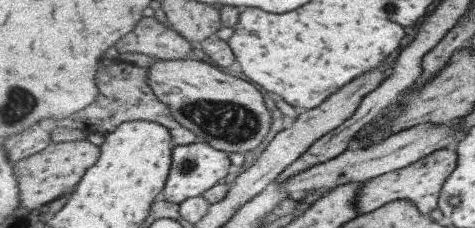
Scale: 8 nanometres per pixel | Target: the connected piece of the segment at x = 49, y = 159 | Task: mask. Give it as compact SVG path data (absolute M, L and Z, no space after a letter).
M86 139L75 140L75 142L61 142L45 148L43 152L29 156L27 160L17 162L17 180L21 182L20 192L21 204L27 208L39 208L45 206L63 194L77 188L87 170L97 164L100 160L100 146L91 144Z

